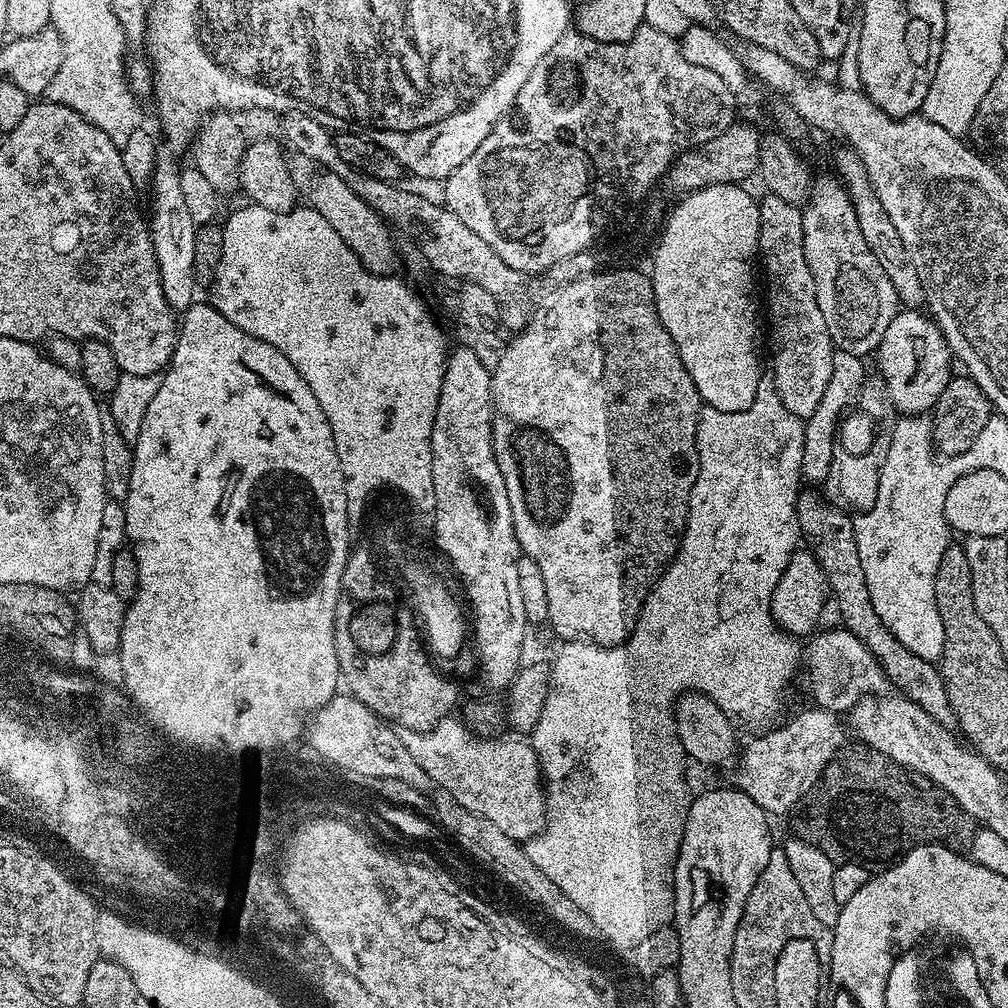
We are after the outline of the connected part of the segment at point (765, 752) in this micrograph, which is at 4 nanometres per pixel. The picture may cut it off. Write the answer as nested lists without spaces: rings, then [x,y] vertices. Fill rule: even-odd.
[[[808,706],[805,712],[786,720],[779,726],[769,727],[763,734],[757,735],[760,736],[757,740],[749,742],[744,752],[741,780],[738,781],[739,787],[746,790],[754,802],[758,802],[758,806],[762,806],[762,810],[773,817],[783,812],[791,813],[804,799],[804,793],[819,783],[829,762],[841,755],[845,747],[845,721],[830,710]]]

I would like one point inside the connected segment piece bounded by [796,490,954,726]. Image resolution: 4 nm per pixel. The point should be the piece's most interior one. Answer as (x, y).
(831, 538)

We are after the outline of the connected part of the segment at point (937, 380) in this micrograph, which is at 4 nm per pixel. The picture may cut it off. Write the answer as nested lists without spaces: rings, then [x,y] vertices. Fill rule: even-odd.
[[[900,310],[886,326],[880,347],[874,353],[879,375],[888,387],[895,411],[900,414],[928,414],[954,375],[954,357],[940,327],[931,315],[920,310]]]

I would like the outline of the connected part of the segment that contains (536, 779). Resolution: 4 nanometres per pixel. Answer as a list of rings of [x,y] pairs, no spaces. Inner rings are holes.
[[[449,714],[442,717],[433,728],[425,728],[423,730],[404,730],[399,733],[402,746],[410,752],[411,757],[414,758],[414,762],[418,762],[418,766],[422,766],[422,770],[426,770],[429,781],[437,789],[449,792],[449,794],[458,801],[462,806],[466,806],[466,810],[470,810],[474,814],[478,814],[482,818],[486,818],[490,822],[494,822],[494,826],[498,826],[498,830],[502,830],[502,834],[506,834],[511,840],[517,842],[527,842],[532,839],[533,836],[539,836],[540,829],[544,827],[546,819],[546,809],[544,806],[544,785],[542,783],[542,777],[540,774],[540,763],[536,757],[536,751],[531,748],[529,741],[524,738],[516,738],[520,740],[479,740],[475,736],[473,729],[465,724],[463,719],[455,720],[455,715]]]

